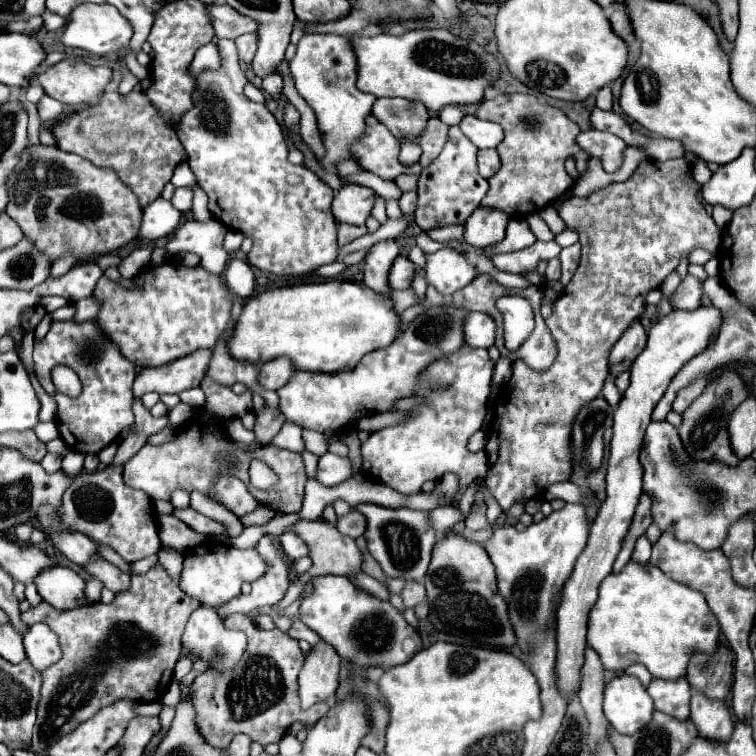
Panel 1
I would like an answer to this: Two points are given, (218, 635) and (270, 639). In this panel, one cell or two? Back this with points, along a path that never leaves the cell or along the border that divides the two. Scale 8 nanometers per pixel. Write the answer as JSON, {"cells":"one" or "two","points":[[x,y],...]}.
{"cells":"two","points":[[209,668],[213,668],[222,674],[232,671],[241,661],[247,648],[247,636],[243,632],[231,631],[229,628],[226,628],[223,619]]}

